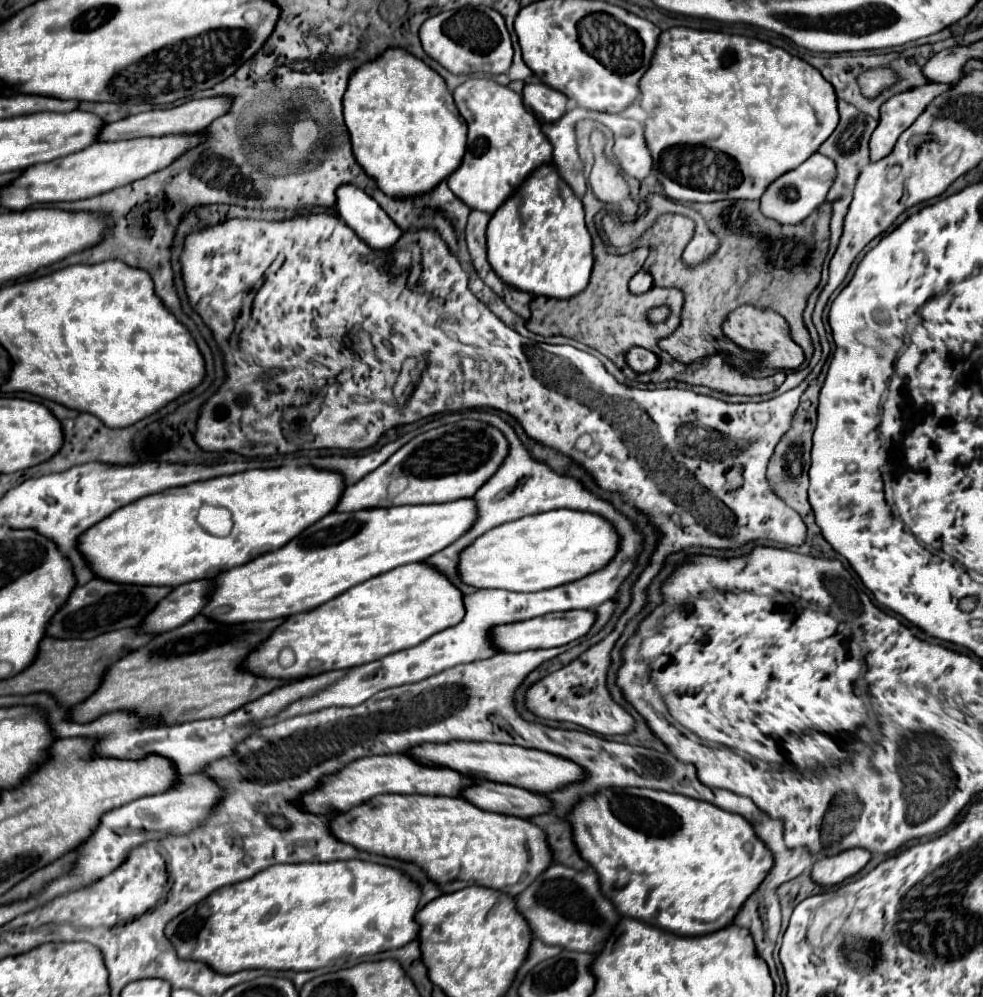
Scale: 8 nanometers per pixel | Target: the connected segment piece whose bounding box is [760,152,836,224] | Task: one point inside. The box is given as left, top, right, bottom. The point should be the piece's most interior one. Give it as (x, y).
(792, 197)

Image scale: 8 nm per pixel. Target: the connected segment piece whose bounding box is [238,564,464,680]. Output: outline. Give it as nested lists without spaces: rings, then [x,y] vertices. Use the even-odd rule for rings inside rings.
[[[406,564],[374,576],[370,582],[352,586],[346,594],[326,602],[326,606],[318,606],[306,614],[292,614],[238,668],[276,680],[302,680],[330,670],[346,670],[384,658],[394,650],[416,646],[430,638],[430,634],[458,624],[462,616],[462,592],[454,584],[432,566]],[[284,646],[290,646],[296,654],[296,662],[290,668],[282,668],[278,662]]]

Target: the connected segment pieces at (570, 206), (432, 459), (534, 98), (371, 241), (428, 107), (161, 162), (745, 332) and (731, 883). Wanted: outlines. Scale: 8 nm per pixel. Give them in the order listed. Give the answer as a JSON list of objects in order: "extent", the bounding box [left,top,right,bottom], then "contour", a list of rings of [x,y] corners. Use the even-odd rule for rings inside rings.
[{"extent":[488,162,594,298],"contour":[[[552,162],[550,166],[538,166],[492,214],[488,224],[488,262],[506,284],[534,296],[572,298],[586,288],[594,256],[592,238],[584,224],[584,208]]]},{"extent":[334,420,508,512],"contour":[[[460,420],[424,432],[392,454],[378,470],[348,486],[334,512],[368,510],[378,506],[404,504],[442,504],[472,498],[476,490],[498,470],[508,454],[508,442],[500,430],[478,420]]]},{"extent":[522,82,568,122],"contour":[[[528,82],[524,86],[522,98],[524,98],[524,106],[542,122],[554,122],[566,112],[568,98],[560,90],[542,82],[536,84]]]},{"extent":[334,184,402,250],"contour":[[[342,184],[336,190],[334,212],[372,248],[386,250],[394,246],[402,234],[386,212],[364,190],[354,184]]]},{"extent":[344,48,466,198],"contour":[[[390,48],[376,60],[354,70],[344,94],[344,120],[350,132],[354,158],[366,174],[378,182],[380,190],[394,198],[430,192],[460,166],[466,152],[466,122],[458,114],[444,78],[402,48]]]},{"extent":[2,134,202,210],"contour":[[[178,134],[164,138],[134,138],[120,142],[94,142],[94,146],[88,146],[78,154],[68,154],[66,158],[42,162],[38,166],[28,166],[26,170],[22,170],[22,178],[18,178],[18,182],[14,182],[14,186],[10,186],[6,194],[2,194],[2,208],[24,210],[32,204],[48,204],[64,200],[72,202],[98,196],[102,192],[140,180],[160,168],[166,168],[174,158],[178,158],[198,142],[202,142],[202,136],[194,138],[194,134]]]},{"extent":[722,304,804,370],"contour":[[[750,304],[738,306],[736,310],[732,310],[726,316],[726,320],[722,324],[722,330],[724,330],[726,338],[730,338],[740,348],[760,354],[756,370],[766,370],[766,368],[794,370],[794,368],[798,368],[804,362],[802,348],[792,342],[786,320],[778,312],[774,312],[770,308],[756,308],[756,306],[750,306]]]},{"extent":[568,788,772,936],"contour":[[[622,788],[622,790],[600,790],[594,796],[584,796],[570,812],[568,822],[572,826],[572,840],[576,850],[580,852],[582,860],[588,862],[588,866],[592,866],[598,874],[600,880],[600,890],[602,894],[606,894],[606,898],[610,898],[610,902],[614,902],[616,910],[622,916],[628,918],[636,918],[642,922],[648,922],[652,926],[660,926],[668,932],[674,934],[682,934],[682,936],[702,936],[702,934],[710,934],[716,932],[720,928],[726,928],[732,924],[732,920],[736,918],[738,910],[742,908],[744,900],[758,888],[758,884],[764,880],[766,872],[772,868],[772,854],[770,850],[764,846],[764,842],[756,836],[754,828],[750,826],[750,822],[746,822],[740,814],[732,814],[726,812],[710,802],[702,802],[702,800],[694,800],[690,796],[682,796],[682,794],[670,794],[670,792],[662,792],[662,790],[646,790],[646,788]]]}]

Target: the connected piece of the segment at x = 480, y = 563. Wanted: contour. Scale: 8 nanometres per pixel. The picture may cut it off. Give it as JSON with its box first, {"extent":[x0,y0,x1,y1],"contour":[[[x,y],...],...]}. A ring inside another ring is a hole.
{"extent":[458,510,618,592],"contour":[[[550,510],[518,522],[508,522],[478,536],[458,560],[458,576],[478,590],[502,588],[512,592],[538,592],[578,580],[606,566],[618,550],[612,524],[596,514],[576,510]]]}

